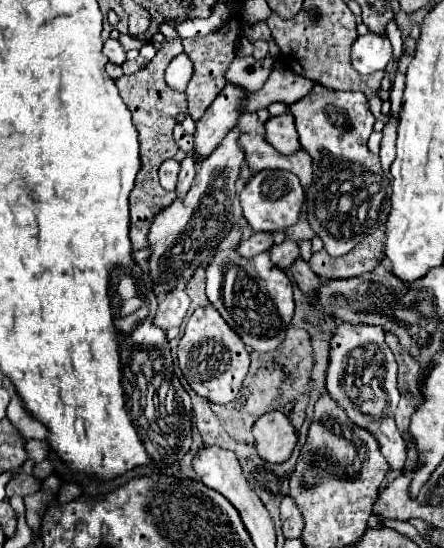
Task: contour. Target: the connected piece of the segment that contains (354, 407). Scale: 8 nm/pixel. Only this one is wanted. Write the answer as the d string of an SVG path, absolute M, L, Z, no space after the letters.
M339 323L329 347L325 383L327 391L335 397L335 401L339 401L339 405L343 405L351 421L355 421L355 425L363 425L377 437L381 453L389 461L391 469L401 471L405 465L407 447L395 425L395 409L399 403L397 363L385 343L383 329L379 329L379 325L365 323Z

